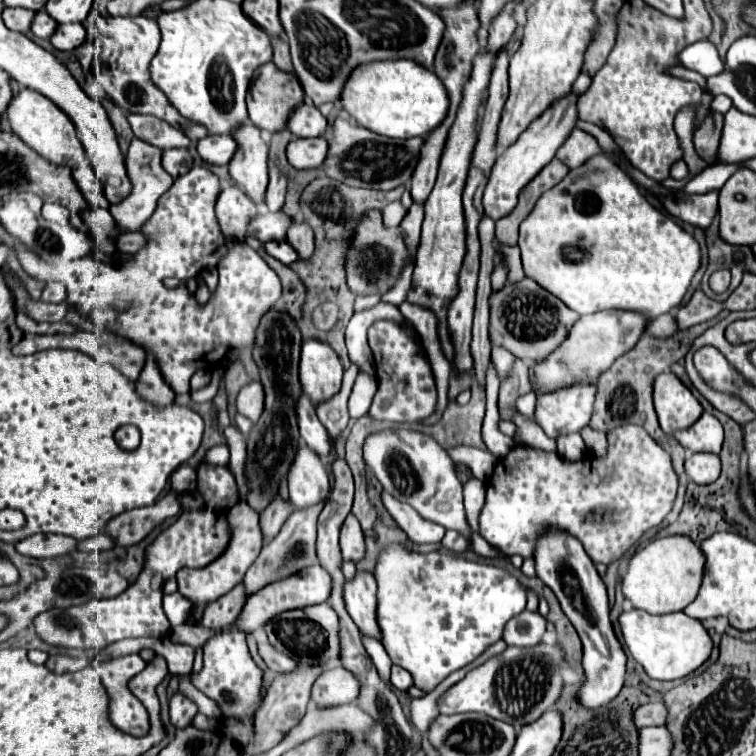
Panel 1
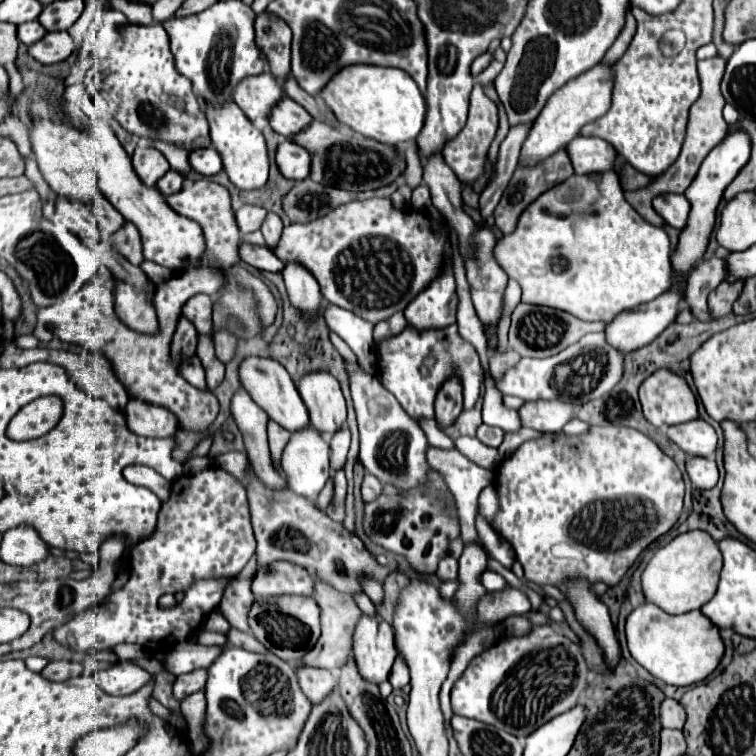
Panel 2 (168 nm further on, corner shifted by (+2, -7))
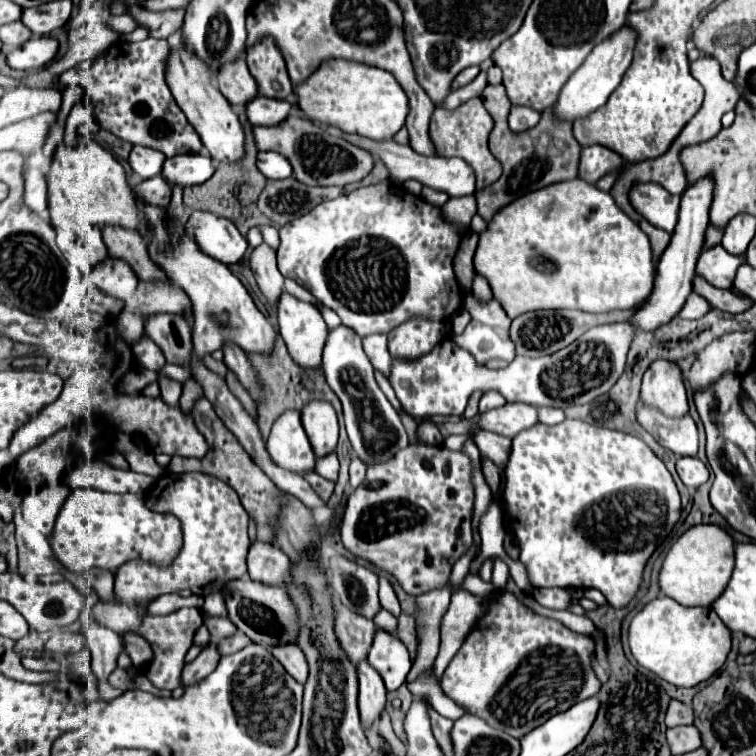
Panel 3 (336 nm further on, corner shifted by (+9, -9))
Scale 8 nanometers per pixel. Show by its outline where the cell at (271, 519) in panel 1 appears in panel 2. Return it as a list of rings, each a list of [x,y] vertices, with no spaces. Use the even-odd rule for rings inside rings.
[[[240,388],[232,396],[230,412],[244,438],[246,454],[258,480],[264,482],[264,486],[268,486],[270,490],[278,490],[278,492],[286,490],[284,478],[276,472],[270,460],[270,450],[268,450],[268,440],[266,440],[266,426],[268,426],[270,416],[250,398],[250,394],[244,388]]]

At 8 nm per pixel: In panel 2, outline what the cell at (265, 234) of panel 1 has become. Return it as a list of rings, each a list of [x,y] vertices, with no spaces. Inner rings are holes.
[[[370,198],[356,200],[344,206],[338,206],[324,218],[318,218],[308,224],[290,224],[282,230],[280,242],[276,244],[276,256],[284,262],[296,260],[304,264],[318,280],[322,296],[326,302],[346,308],[360,318],[376,324],[398,310],[404,310],[406,304],[440,272],[442,262],[442,238],[432,232],[428,226],[430,220],[424,212],[408,210],[400,212],[392,206],[390,198]]]

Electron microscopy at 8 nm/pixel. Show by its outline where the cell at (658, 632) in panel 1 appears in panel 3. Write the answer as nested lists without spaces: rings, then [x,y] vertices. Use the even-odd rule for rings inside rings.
[[[659,596],[631,620],[629,646],[641,666],[675,686],[691,688],[709,680],[725,664],[731,650],[731,630],[711,608],[689,608]]]

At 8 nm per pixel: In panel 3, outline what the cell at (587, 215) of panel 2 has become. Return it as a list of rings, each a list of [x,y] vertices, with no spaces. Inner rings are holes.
[[[581,178],[527,192],[501,208],[487,222],[487,230],[479,234],[473,266],[477,274],[487,278],[493,296],[497,296],[497,302],[511,320],[525,312],[553,308],[577,308],[585,312],[625,310],[639,304],[653,290],[649,238],[619,210],[609,192],[601,192]]]

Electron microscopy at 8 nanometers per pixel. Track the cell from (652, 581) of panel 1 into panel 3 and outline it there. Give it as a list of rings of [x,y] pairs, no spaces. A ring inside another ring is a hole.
[[[697,524],[689,528],[663,560],[659,574],[661,592],[683,606],[711,606],[733,574],[733,546],[733,536],[717,524]]]

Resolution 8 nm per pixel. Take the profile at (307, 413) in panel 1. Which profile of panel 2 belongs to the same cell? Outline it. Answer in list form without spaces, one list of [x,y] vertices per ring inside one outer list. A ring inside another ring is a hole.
[[[246,358],[240,364],[240,380],[244,390],[254,398],[254,402],[258,402],[260,406],[264,406],[264,410],[268,412],[268,416],[278,422],[282,428],[286,428],[288,432],[294,430],[304,430],[310,426],[310,416],[308,416],[308,408],[302,402],[290,374],[284,370],[284,366],[280,366],[280,362],[270,360],[270,358]]]

